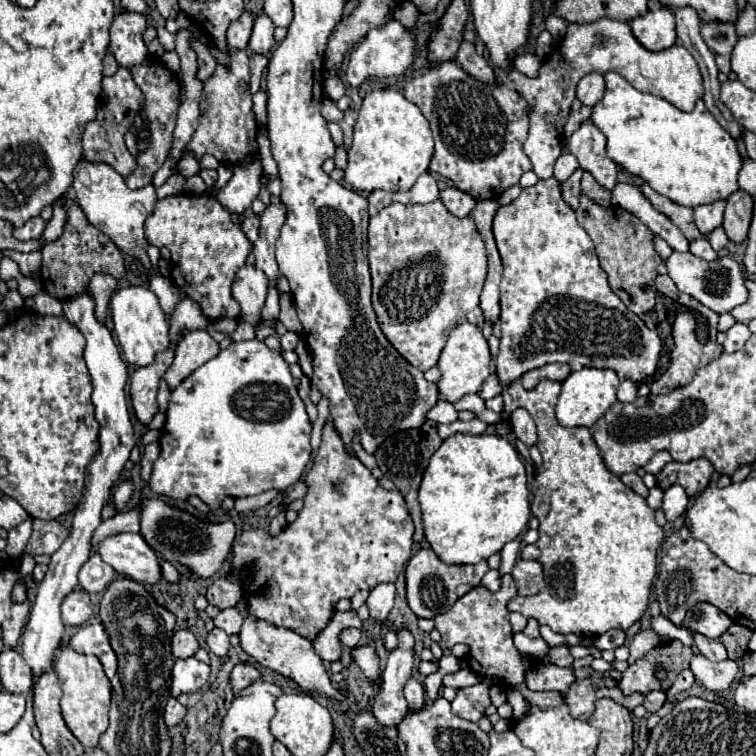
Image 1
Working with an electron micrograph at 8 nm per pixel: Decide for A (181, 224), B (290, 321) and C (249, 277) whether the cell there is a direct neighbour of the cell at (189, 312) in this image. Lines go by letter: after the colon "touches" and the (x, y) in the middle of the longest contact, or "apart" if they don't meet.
A: touches (199, 307)
B: apart
C: apart

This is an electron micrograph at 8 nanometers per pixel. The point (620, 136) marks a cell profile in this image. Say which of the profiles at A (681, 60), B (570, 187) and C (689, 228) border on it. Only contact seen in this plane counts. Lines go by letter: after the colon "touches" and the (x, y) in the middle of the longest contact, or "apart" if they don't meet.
A: touches (650, 92)
B: apart
C: touches (665, 196)

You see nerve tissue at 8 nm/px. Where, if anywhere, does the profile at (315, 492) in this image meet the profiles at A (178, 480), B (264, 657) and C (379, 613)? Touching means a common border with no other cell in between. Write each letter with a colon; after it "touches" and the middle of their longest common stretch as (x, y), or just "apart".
A: touches (308, 465)
B: touches (271, 622)
C: touches (382, 581)

